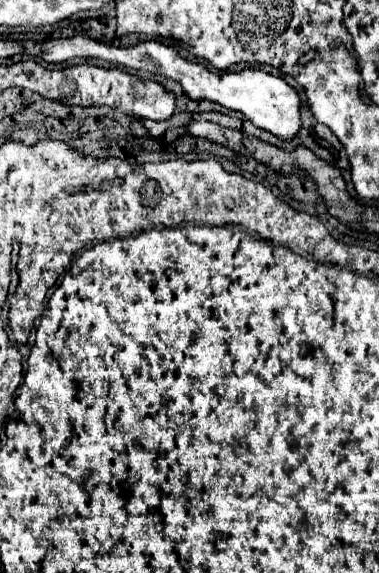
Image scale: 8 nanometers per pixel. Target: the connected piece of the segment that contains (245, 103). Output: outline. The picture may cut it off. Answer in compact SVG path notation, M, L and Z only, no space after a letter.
M72 36L72 38L58 38L58 40L46 40L46 42L32 42L30 54L38 52L46 62L66 62L72 58L102 58L104 62L112 66L126 66L134 70L146 70L158 76L166 76L176 80L188 98L192 100L210 100L220 106L226 106L230 110L242 112L254 126L264 128L284 140L290 140L300 130L300 100L298 92L288 86L282 78L272 76L258 68L242 68L238 72L220 72L220 76L212 70L208 70L202 64L194 64L178 56L178 52L162 42L148 40L140 42L130 48L116 48L102 44L98 40L92 40L88 36Z

